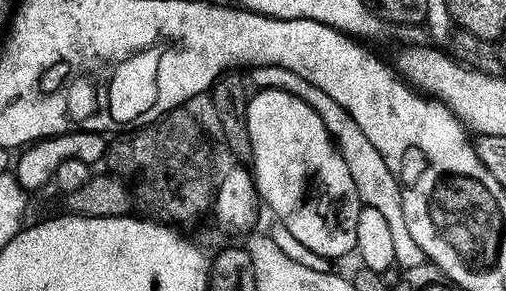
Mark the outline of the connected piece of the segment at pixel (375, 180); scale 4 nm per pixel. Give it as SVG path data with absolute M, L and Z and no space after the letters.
M268 64L263 67L250 69L247 76L248 83L257 90L267 88L279 89L281 92L289 92L292 96L299 97L301 101L307 102L309 106L320 116L329 134L335 139L335 143L341 152L342 158L347 162L347 168L351 173L352 181L355 182L356 192L360 196L363 206L375 208L389 224L395 244L395 264L407 270L419 267L426 263L427 257L422 248L415 242L413 233L406 222L405 208L401 202L400 181L389 168L389 163L371 145L370 140L361 130L350 115L326 91L321 90L313 83L308 83L302 75L295 71L279 67L277 64Z

